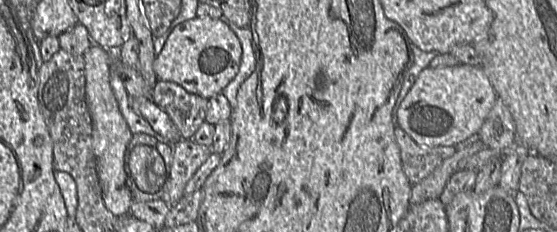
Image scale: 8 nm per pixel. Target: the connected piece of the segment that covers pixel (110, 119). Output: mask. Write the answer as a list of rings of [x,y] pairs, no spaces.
[[[93,44],[83,55],[85,63],[86,102],[93,122],[93,148],[97,172],[102,188],[102,197],[107,209],[115,216],[127,214],[133,204],[130,189],[126,184],[125,154],[133,137],[126,120],[120,112],[110,84],[111,58],[105,49]]]

